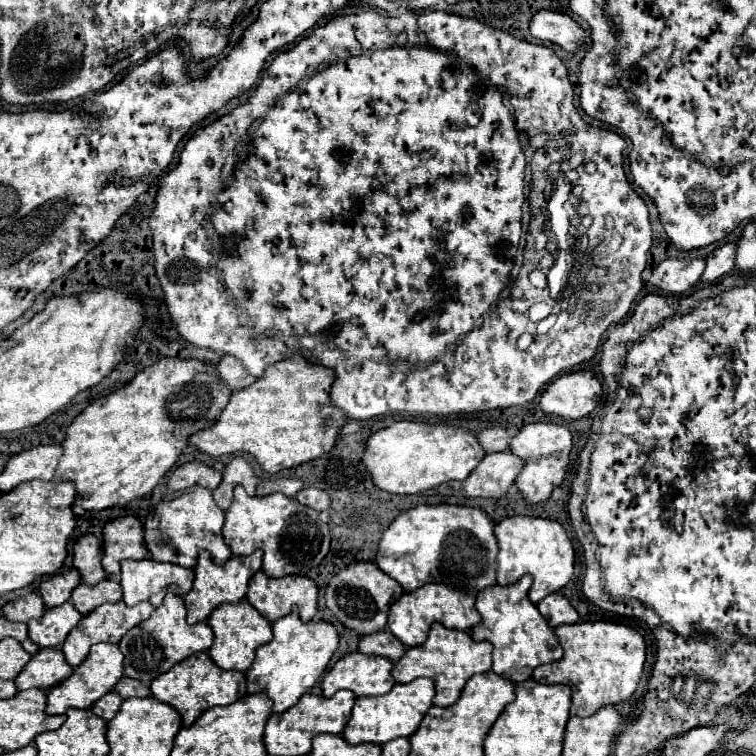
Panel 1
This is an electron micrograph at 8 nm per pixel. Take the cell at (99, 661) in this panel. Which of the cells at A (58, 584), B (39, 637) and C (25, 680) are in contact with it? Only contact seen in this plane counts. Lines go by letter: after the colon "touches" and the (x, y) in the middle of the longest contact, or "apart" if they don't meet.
A: apart
B: apart
C: touches (61, 680)

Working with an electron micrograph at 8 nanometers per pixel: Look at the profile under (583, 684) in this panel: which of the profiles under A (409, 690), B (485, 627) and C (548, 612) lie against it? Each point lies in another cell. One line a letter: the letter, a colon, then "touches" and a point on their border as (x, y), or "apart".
A: apart
B: touches (553, 660)
C: touches (566, 623)

